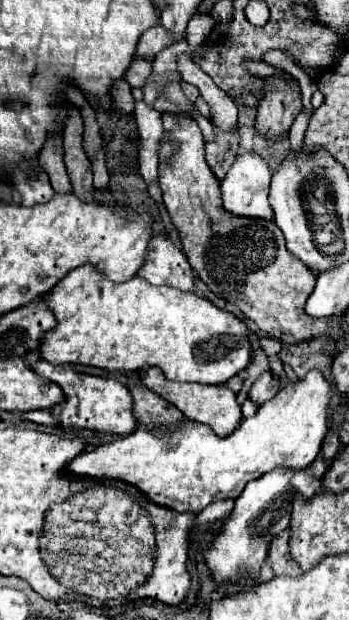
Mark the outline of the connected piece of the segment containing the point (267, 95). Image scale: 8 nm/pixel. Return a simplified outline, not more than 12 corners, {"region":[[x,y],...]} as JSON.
{"region":[[282,68],[264,78],[256,130],[286,134],[302,110],[298,86]]}

